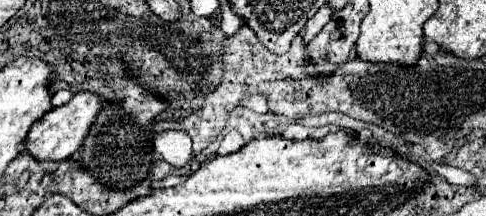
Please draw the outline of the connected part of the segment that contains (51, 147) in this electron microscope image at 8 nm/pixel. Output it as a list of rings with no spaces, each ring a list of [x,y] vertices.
[[[79,91],[71,97],[69,103],[51,109],[47,115],[43,115],[43,119],[39,119],[39,123],[35,123],[35,127],[31,127],[31,135],[27,135],[25,149],[39,161],[67,159],[83,145],[83,141],[87,139],[87,135],[91,131],[91,125],[95,123],[97,115],[101,111],[103,111],[103,103],[97,93]]]

